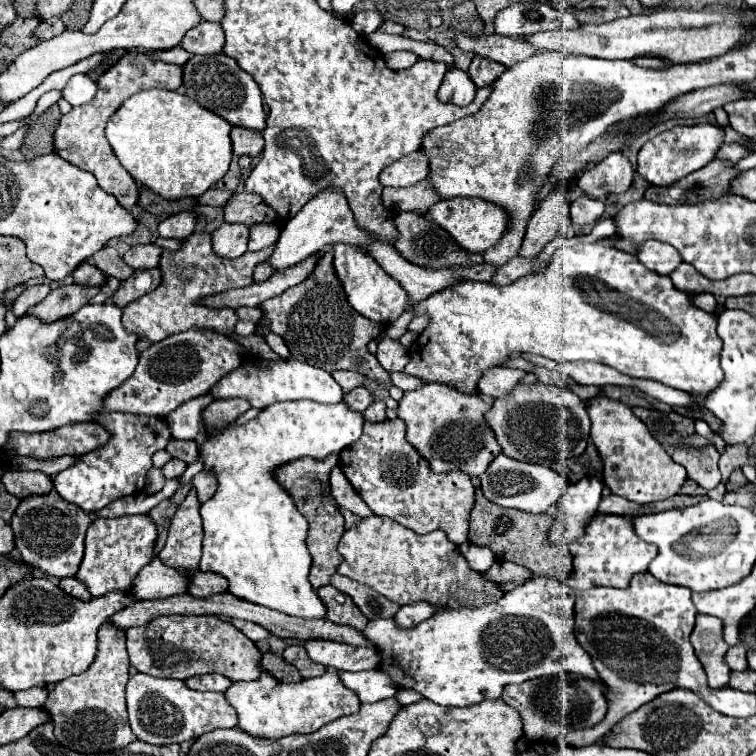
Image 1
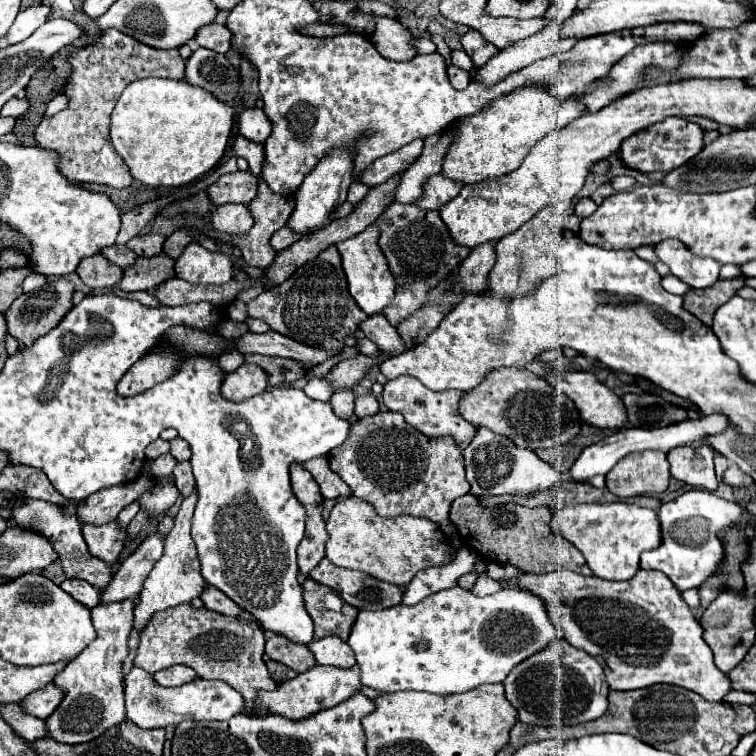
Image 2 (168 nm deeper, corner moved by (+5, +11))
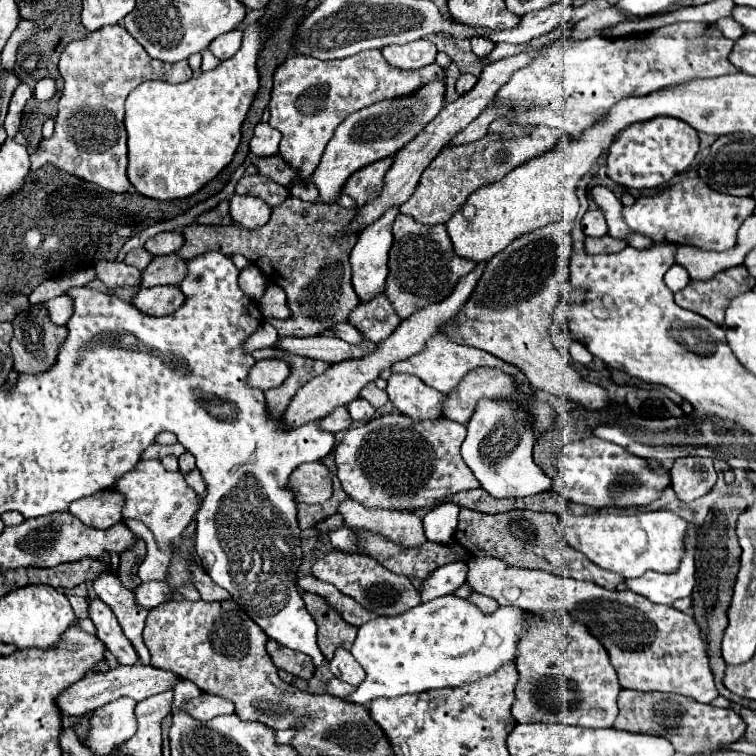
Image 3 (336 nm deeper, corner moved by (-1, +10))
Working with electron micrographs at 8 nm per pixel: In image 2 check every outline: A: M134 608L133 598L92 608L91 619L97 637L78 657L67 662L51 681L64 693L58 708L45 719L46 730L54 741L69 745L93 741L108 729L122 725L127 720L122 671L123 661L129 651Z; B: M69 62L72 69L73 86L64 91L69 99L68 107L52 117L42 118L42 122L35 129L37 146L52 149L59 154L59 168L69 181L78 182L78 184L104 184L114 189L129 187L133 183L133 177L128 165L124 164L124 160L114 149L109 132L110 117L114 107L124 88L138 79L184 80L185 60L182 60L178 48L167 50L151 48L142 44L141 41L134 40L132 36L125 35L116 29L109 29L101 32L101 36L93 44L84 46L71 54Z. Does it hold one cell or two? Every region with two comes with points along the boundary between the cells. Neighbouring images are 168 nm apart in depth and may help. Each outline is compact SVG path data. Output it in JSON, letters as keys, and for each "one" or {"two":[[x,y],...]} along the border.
{"A":"one","B":"one"}

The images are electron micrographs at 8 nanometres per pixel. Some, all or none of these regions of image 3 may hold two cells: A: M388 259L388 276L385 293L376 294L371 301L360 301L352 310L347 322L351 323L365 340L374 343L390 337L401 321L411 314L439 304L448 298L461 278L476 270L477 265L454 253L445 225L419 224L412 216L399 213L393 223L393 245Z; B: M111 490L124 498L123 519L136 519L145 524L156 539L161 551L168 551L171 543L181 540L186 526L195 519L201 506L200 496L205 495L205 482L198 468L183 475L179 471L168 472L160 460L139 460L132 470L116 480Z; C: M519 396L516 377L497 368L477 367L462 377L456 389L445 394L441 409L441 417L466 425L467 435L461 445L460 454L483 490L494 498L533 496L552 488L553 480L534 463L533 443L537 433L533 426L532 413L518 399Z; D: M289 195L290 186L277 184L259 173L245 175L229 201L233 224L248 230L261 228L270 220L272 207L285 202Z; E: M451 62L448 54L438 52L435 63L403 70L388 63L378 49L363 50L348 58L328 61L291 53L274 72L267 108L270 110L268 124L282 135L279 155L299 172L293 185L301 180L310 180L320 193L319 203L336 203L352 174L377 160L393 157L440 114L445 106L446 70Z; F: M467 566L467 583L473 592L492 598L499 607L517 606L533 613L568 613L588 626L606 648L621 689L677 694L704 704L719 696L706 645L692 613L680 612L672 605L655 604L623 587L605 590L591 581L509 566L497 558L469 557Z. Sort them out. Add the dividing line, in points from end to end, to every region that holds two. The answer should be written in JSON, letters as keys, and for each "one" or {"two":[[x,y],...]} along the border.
{"A":{"two":[[385,292],[385,296],[401,320]]},"B":{"two":[[184,475],[185,482],[199,496]]},"C":{"two":[[517,399],[481,398],[475,404],[466,425]]},"D":{"two":[[235,194],[255,195],[273,206]]},"E":{"two":[[435,62],[441,73],[413,92],[352,111],[335,128],[307,179]]},"F":"one"}

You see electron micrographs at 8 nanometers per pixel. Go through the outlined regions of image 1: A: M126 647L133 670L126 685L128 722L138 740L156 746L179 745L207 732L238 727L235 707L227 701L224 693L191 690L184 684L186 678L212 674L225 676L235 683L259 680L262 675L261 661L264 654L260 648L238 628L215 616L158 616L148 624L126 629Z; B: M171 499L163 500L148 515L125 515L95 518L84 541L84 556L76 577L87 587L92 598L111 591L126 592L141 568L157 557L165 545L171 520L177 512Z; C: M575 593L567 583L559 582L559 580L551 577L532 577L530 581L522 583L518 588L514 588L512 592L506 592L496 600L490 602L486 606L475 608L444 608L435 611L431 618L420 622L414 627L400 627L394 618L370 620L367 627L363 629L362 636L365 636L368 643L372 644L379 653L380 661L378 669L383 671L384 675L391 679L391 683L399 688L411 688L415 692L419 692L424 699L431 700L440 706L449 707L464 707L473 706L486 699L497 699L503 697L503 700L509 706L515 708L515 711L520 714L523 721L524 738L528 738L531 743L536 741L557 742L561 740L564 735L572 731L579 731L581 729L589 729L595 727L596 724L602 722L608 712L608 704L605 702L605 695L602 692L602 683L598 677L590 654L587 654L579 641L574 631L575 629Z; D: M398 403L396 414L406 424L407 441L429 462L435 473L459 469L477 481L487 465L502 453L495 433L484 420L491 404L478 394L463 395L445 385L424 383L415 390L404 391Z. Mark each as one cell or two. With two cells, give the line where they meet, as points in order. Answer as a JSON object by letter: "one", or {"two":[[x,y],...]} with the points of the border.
{"A":{"two":[[133,672],[138,671],[155,677],[177,678],[183,681]]},"B":{"two":[[148,514],[156,532],[153,547],[153,553],[156,556]]},"C":{"two":[[598,678],[562,671],[556,675],[511,683],[502,691],[502,696]]},"D":"one"}

